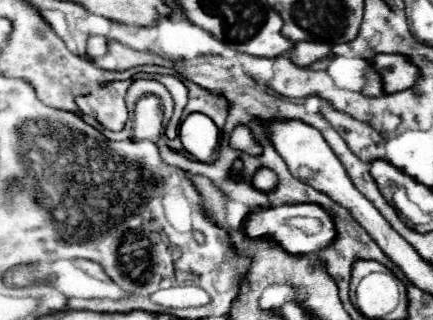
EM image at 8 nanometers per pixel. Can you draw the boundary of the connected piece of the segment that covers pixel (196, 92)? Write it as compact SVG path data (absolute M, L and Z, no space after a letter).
M186 82L186 88L188 88L188 104L184 108L184 114L192 114L192 112L206 114L222 130L224 118L226 118L226 100L222 96L214 96L214 94L202 90L200 86L196 86L192 82Z

